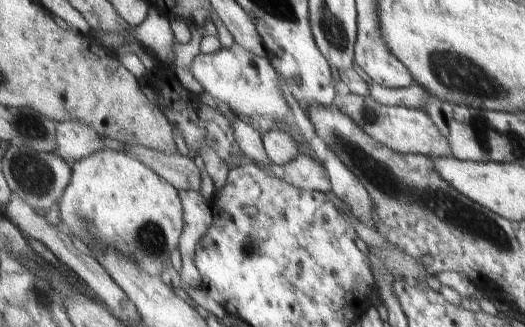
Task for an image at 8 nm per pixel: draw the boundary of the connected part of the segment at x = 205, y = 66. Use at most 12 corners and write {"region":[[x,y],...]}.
{"region":[[235,43],[192,76],[234,115],[294,124],[268,56]]}

